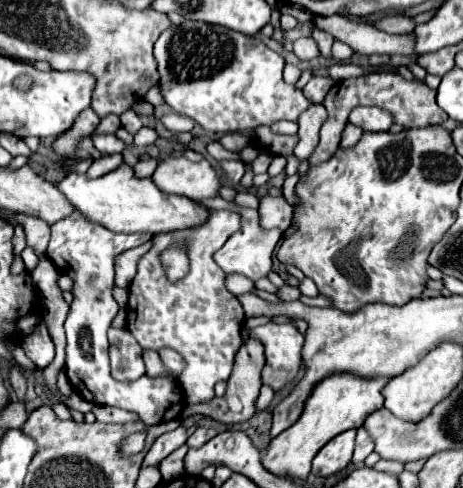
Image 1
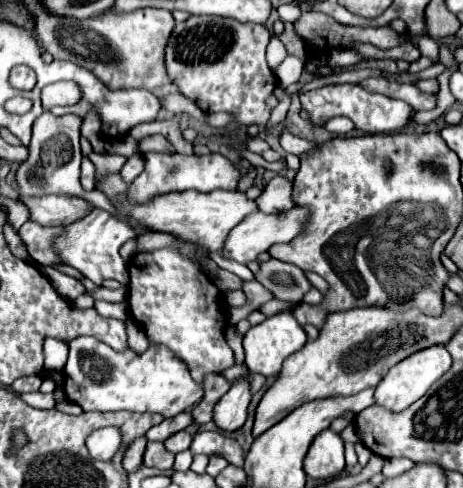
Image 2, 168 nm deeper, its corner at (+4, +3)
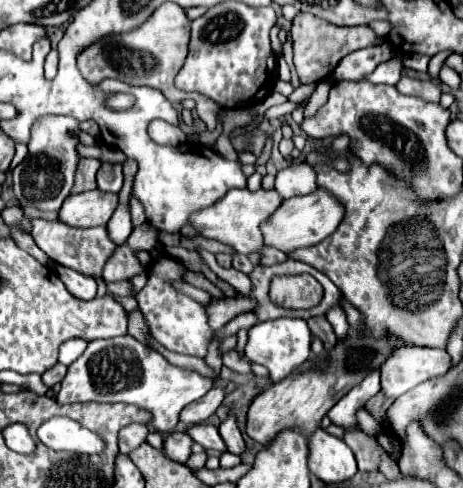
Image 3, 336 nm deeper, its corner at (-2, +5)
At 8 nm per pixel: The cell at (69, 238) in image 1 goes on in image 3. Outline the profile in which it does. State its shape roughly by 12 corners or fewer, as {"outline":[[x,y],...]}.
{"outline":[[92,340],[58,404],[124,402],[172,432],[214,380],[138,340]]}

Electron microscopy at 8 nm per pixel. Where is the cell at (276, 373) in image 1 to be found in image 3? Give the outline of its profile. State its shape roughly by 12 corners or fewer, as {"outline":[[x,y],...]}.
{"outline":[[306,320],[250,328],[244,352],[280,382],[312,352]]}

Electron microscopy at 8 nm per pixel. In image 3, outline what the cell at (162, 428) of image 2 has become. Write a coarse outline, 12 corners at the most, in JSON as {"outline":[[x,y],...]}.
{"outline":[[222,388],[182,408],[186,426],[206,422],[224,400]]}

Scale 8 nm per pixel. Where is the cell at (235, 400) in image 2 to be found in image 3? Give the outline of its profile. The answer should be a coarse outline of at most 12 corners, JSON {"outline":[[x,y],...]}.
{"outline":[[236,416],[220,424],[222,440],[228,452],[240,456],[244,452],[244,440],[236,422]]}

